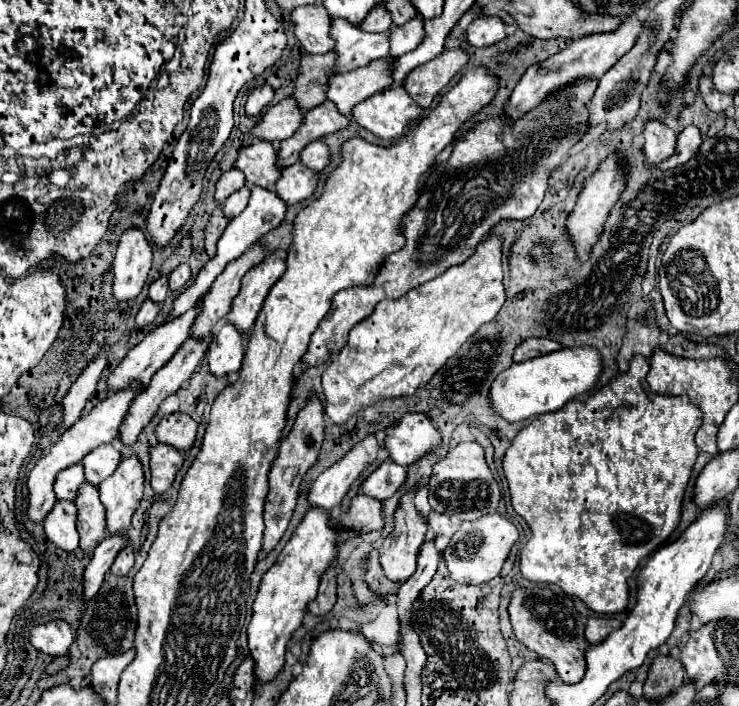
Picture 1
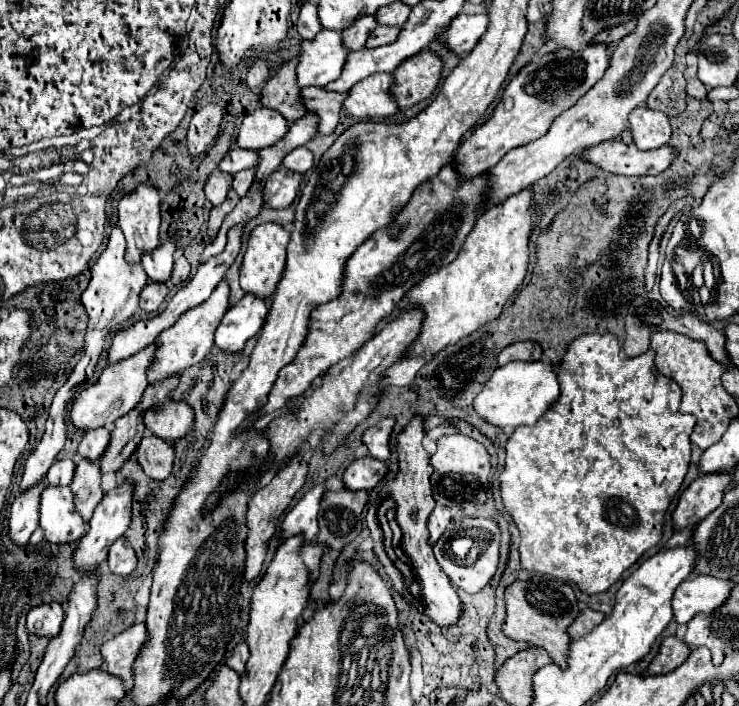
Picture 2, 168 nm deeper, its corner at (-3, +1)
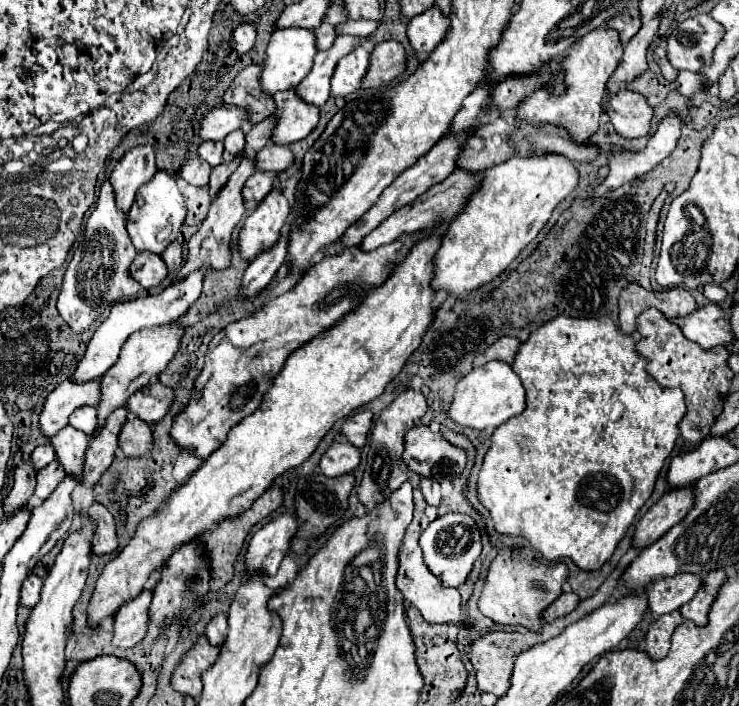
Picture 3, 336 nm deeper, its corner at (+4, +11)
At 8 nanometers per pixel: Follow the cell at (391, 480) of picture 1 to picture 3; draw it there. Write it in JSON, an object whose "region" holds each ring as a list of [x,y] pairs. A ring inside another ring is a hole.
{"region":[[[333,443],[321,457],[321,473],[329,477],[339,477],[341,473],[353,473],[361,463],[361,453],[355,445]]]}

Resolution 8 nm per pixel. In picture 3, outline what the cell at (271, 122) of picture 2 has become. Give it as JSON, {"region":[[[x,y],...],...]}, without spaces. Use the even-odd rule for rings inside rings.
{"region":[[[221,105],[207,113],[201,121],[201,139],[203,141],[225,141],[225,137],[237,129],[249,127],[249,113],[237,109],[235,105]]]}

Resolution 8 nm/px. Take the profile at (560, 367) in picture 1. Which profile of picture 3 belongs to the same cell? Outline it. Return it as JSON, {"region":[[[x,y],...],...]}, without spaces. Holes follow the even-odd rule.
{"region":[[[491,361],[487,365],[475,367],[469,375],[457,383],[455,399],[449,407],[449,417],[473,429],[495,429],[505,423],[509,417],[523,413],[525,409],[525,387],[521,379],[513,373],[513,367],[503,361]]]}

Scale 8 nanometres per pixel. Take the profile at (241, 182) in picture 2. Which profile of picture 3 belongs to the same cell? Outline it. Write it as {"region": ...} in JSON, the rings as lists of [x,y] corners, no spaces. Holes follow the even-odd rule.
{"region":[[[235,131],[223,143],[225,143],[223,161],[235,161],[239,157],[239,153],[245,149],[245,133],[243,131]]]}

